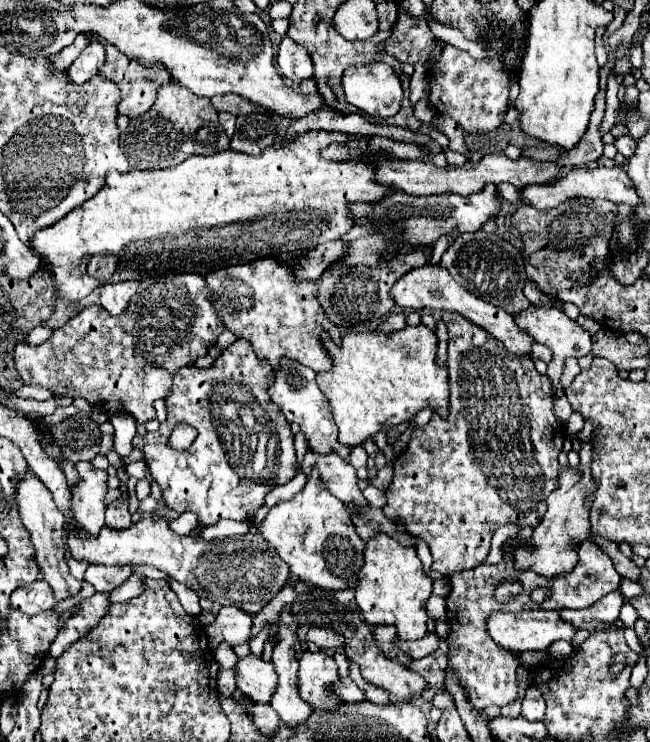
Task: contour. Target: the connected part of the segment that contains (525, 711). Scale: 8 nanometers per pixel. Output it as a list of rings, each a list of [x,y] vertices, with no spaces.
[[[529,688],[522,703],[521,715],[527,720],[543,720],[546,711],[546,703],[543,696],[539,696],[537,688]]]

